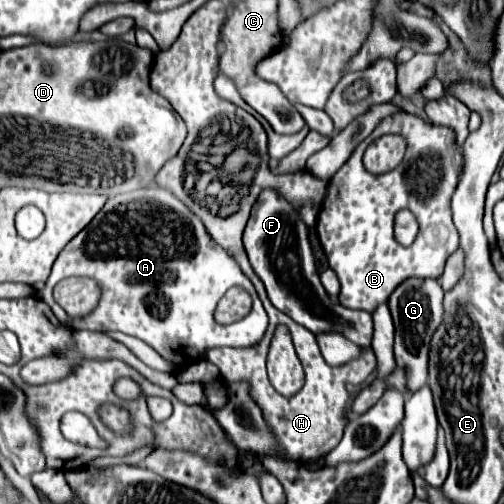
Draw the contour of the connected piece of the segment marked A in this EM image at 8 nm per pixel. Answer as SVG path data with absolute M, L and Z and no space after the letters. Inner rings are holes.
M147 187L147 189L137 189L131 193L111 197L105 203L105 207L101 209L101 213L97 213L95 219L65 245L65 249L59 253L57 261L53 263L51 275L45 283L45 289L41 289L37 293L39 299L43 299L53 309L53 313L59 317L59 321L69 321L69 317L55 303L53 287L61 279L71 277L71 275L93 277L101 283L101 289L103 289L99 307L85 319L73 321L75 329L121 331L121 333L133 335L133 337L145 341L147 345L151 345L161 357L173 361L177 369L183 369L189 363L195 363L199 359L199 353L205 349L253 347L263 339L267 325L269 325L269 317L257 297L253 283L243 275L239 265L219 245L213 243L213 239L207 235L205 227L195 217L195 213L191 209L187 209L185 205L181 205L181 201L177 201L177 197L173 197L165 189ZM231 287L243 287L253 299L253 309L241 321L235 321L231 325L219 325L215 321L213 313L215 313L219 299Z

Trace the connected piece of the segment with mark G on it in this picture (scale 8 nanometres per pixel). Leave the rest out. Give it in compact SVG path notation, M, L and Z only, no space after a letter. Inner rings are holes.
M435 279L403 281L389 297L389 309L395 323L395 361L409 371L409 393L413 393L427 383L431 337L443 323L443 289Z

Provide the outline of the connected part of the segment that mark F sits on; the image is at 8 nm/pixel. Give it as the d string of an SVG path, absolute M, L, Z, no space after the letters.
M273 187L263 189L259 199L255 201L249 223L243 233L243 245L255 273L265 283L269 301L279 311L287 313L295 323L307 327L313 335L339 333L359 347L371 345L371 335L373 335L371 315L365 311L345 309L329 299L313 263L309 229L301 221L297 207L293 207L277 189Z

